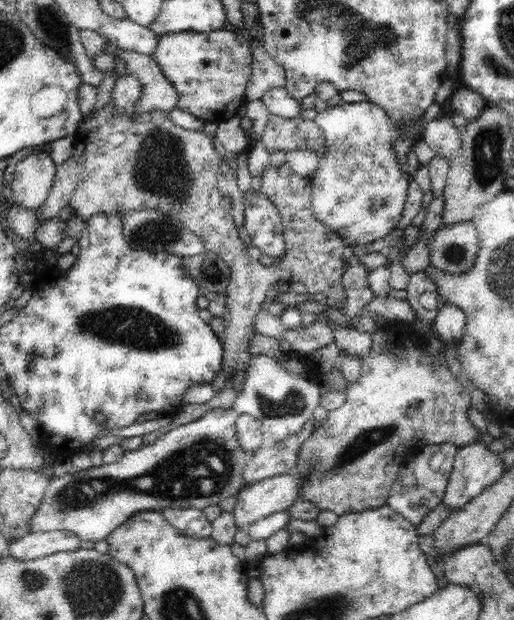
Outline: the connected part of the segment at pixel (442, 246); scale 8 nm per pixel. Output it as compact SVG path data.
M473 221L452 223L437 232L430 243L429 264L452 274L462 274L475 261L479 240Z

